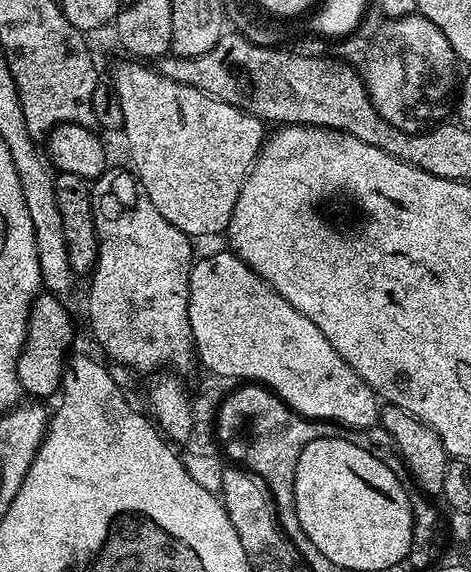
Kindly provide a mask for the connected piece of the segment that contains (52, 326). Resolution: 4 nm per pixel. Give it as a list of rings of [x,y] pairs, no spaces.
[[[45,291],[34,297],[29,308],[29,319],[25,327],[25,344],[17,356],[17,378],[22,390],[33,399],[49,399],[57,392],[62,376],[67,369],[69,340],[73,337],[73,321],[67,310],[61,306],[62,300]]]

